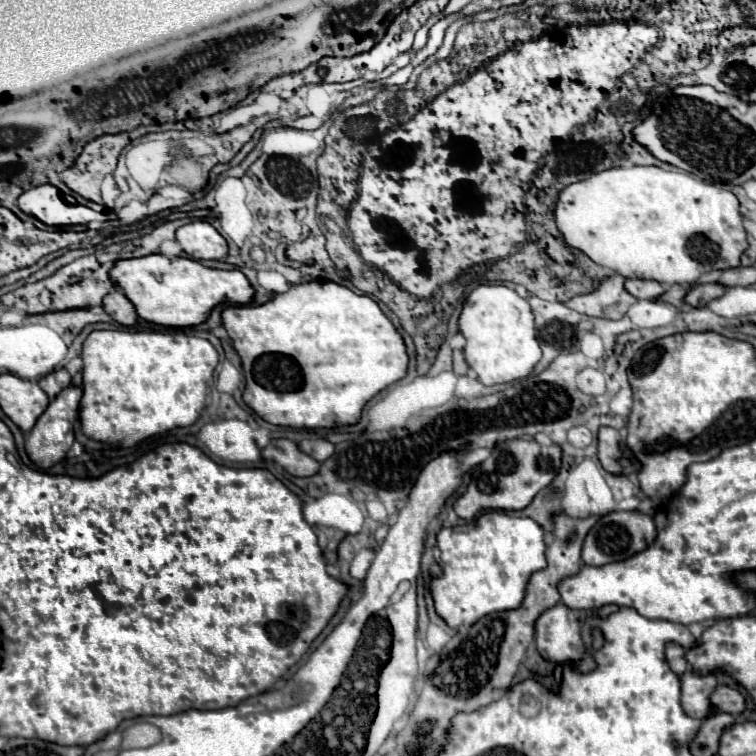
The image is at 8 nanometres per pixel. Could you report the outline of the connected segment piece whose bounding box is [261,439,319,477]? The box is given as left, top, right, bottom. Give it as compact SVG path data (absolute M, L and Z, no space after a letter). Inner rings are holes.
M271 439L271 443L261 451L263 459L279 463L285 471L295 477L311 477L319 471L319 463L313 457L301 453L301 449L289 439Z

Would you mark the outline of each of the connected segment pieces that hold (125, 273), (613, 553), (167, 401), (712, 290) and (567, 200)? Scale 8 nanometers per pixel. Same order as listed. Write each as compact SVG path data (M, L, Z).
M149 255L133 261L117 261L113 267L113 281L117 281L125 295L133 301L141 319L163 327L199 325L209 317L215 305L249 305L255 297L253 285L239 269L221 271L206 267L189 257L171 261L163 255Z
M613 511L603 515L587 533L583 543L583 561L587 565L597 565L597 567L613 561L623 561L647 549L655 541L655 537L657 529L651 515L645 515L641 511Z
M127 329L127 331L93 331L85 343L83 343L83 353L81 353L81 359L83 359L83 399L80 402L79 422L80 433L76 434L76 439L84 446L89 447L92 443L109 443L113 447L135 447L137 443L153 437L153 435L159 435L159 433L165 433L165 431L171 431L175 427L187 427L187 425L193 425L197 421L197 417L201 415L201 409L205 405L205 397L207 397L207 381L211 379L213 371L215 371L215 365L219 361L217 357L217 351L215 347L203 339L203 337L195 337L195 335L185 335L185 333L159 333L159 331L133 331L133 329Z
M705 283L705 285L697 285L689 291L689 295L685 297L687 305L691 307L705 307L709 301L721 297L727 291L725 285L721 283Z
M615 167L573 183L559 193L555 219L567 245L581 249L597 265L621 273L627 279L645 277L661 281L663 285L695 283L703 273L713 269L737 267L741 253L747 249L739 201L731 191L719 189L687 173L659 167Z

